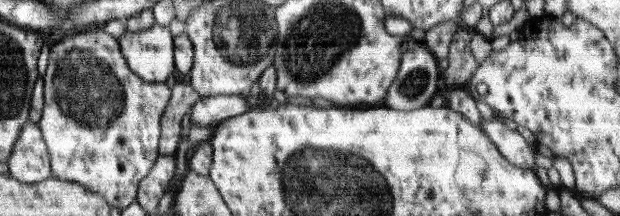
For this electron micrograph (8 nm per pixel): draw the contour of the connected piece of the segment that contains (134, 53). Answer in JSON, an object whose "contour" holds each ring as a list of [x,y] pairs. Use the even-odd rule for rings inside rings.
{"contour":[[[155,23],[140,32],[126,31],[119,39],[120,48],[131,69],[149,83],[164,83],[175,68],[175,43],[170,30]]]}

